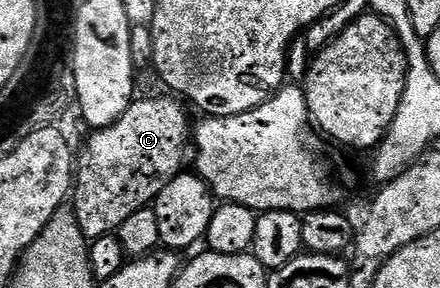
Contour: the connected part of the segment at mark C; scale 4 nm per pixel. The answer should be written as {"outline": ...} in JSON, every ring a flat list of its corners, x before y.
{"outline":[[164,95,153,96,150,100,134,99,127,111,110,128,96,129,85,153,82,156,80,153,79,167,75,172,75,187,71,192,71,207,77,215,83,234,90,241,116,233,121,224,127,222,131,214,135,214,135,210,150,207,169,180,182,175,185,151,188,148,190,151,191,148,191,124,189,128,186,105,172,95]]}

